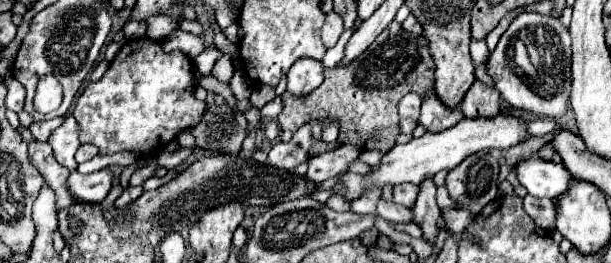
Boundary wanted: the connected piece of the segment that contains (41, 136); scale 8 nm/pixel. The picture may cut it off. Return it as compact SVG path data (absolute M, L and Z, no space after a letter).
M54 117L54 119L48 119L48 121L36 121L36 123L32 123L30 133L34 135L36 141L48 141L52 131L56 127L60 127L62 123L64 123L64 117Z

